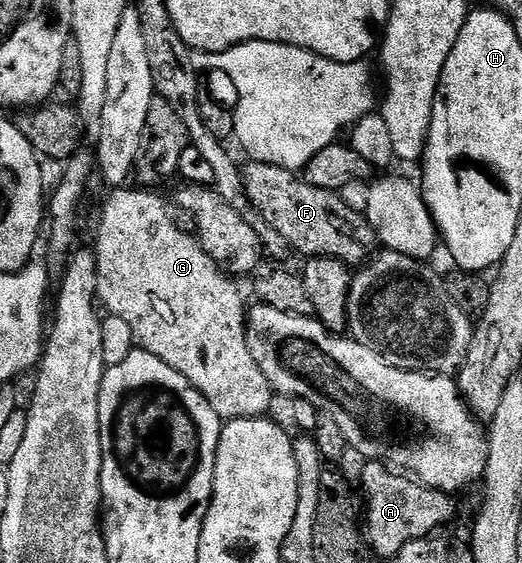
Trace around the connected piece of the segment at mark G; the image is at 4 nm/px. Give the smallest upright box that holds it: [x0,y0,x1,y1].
[92,190,276,421]

